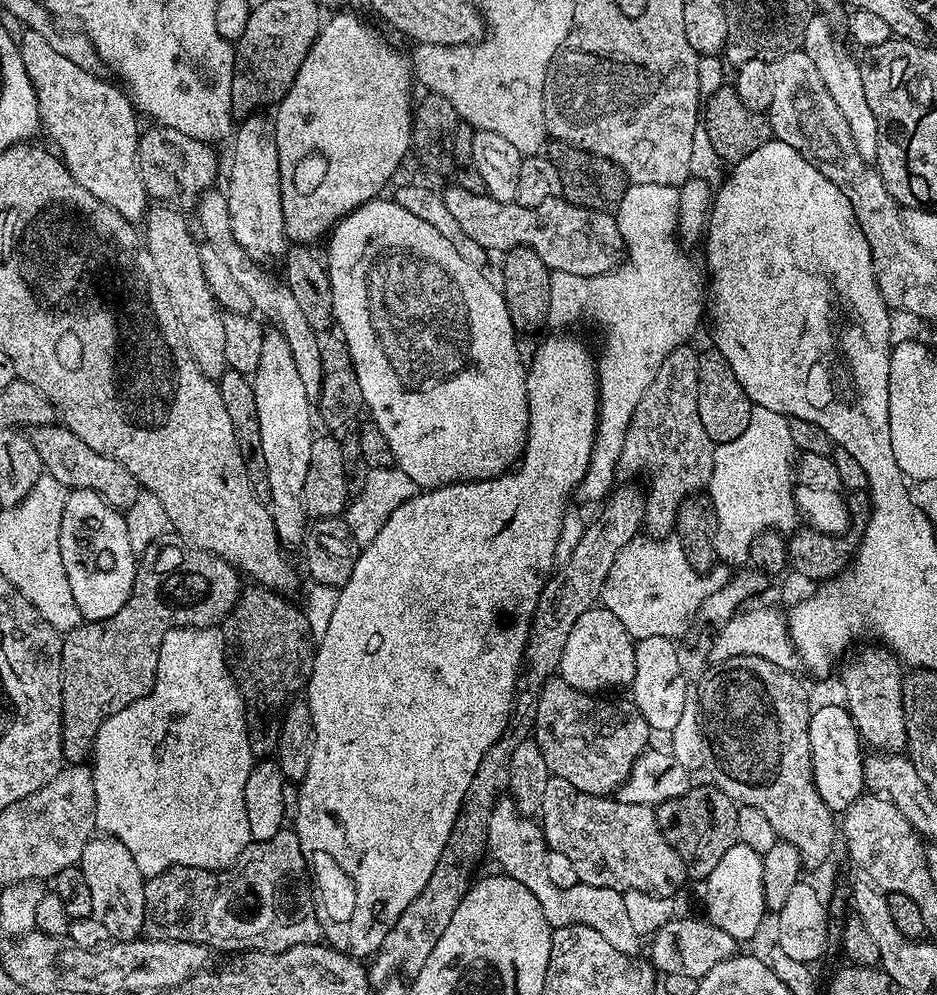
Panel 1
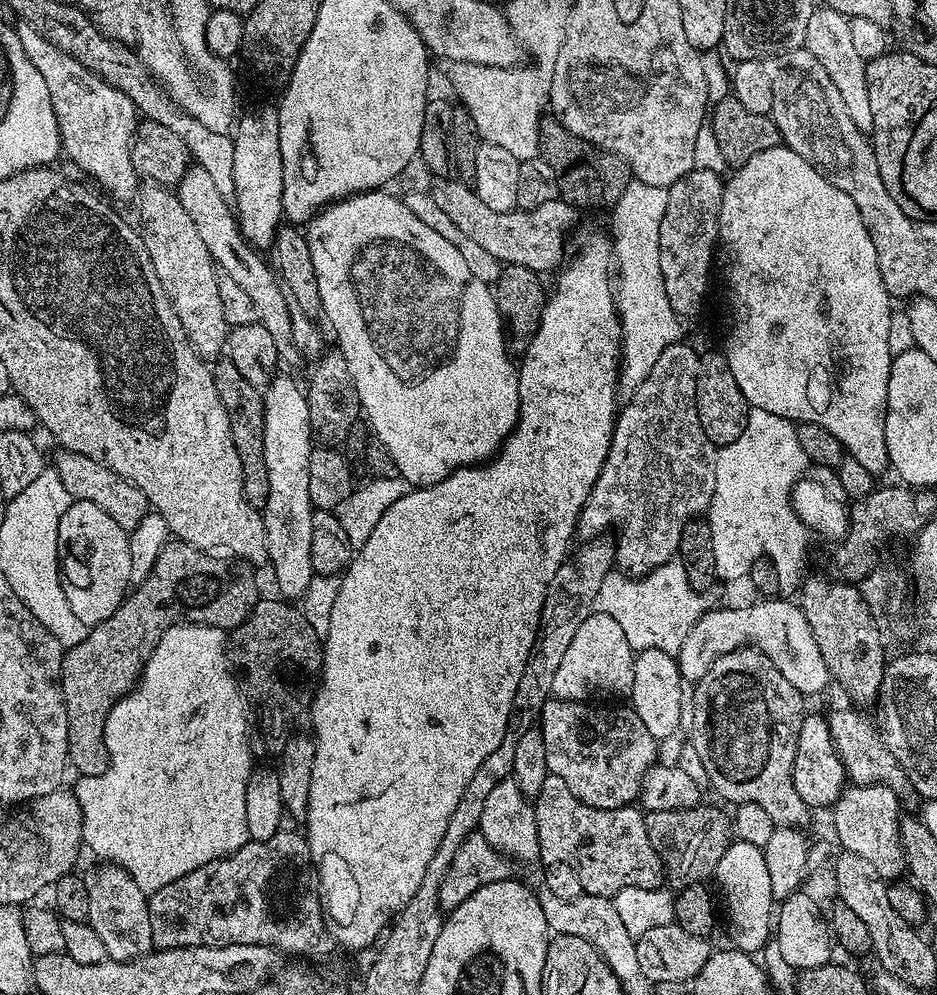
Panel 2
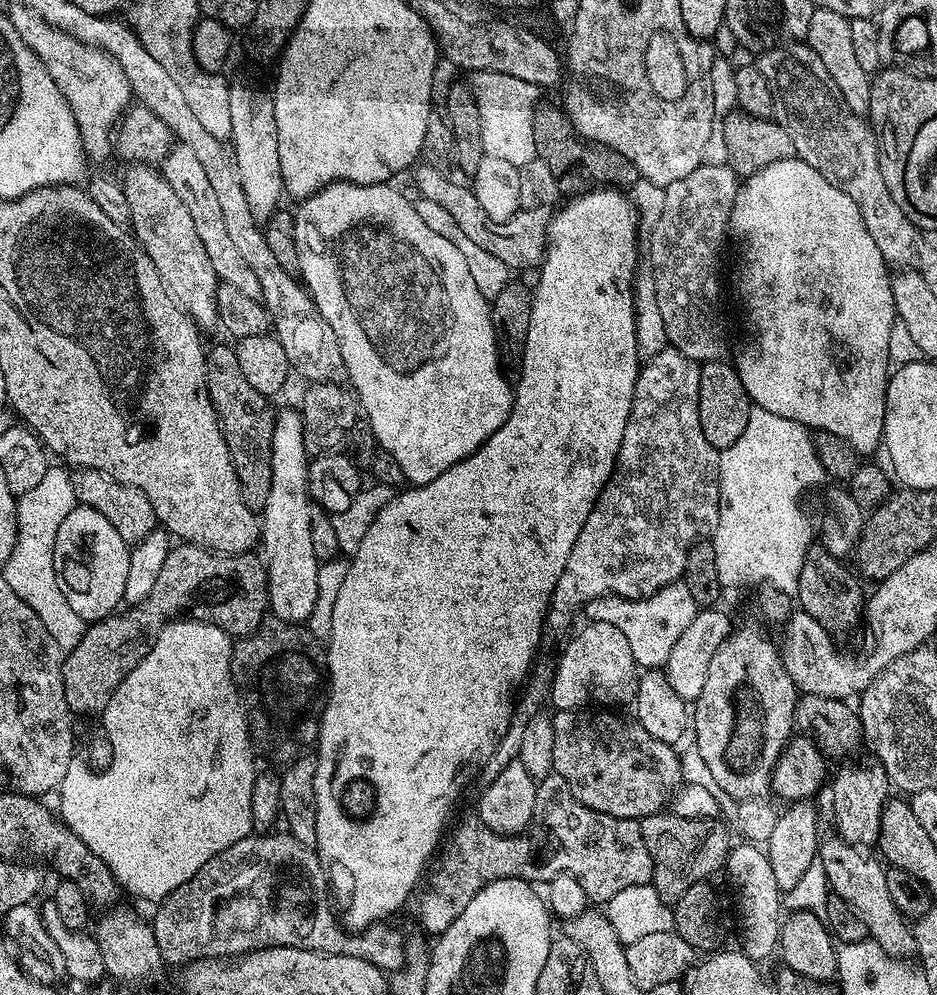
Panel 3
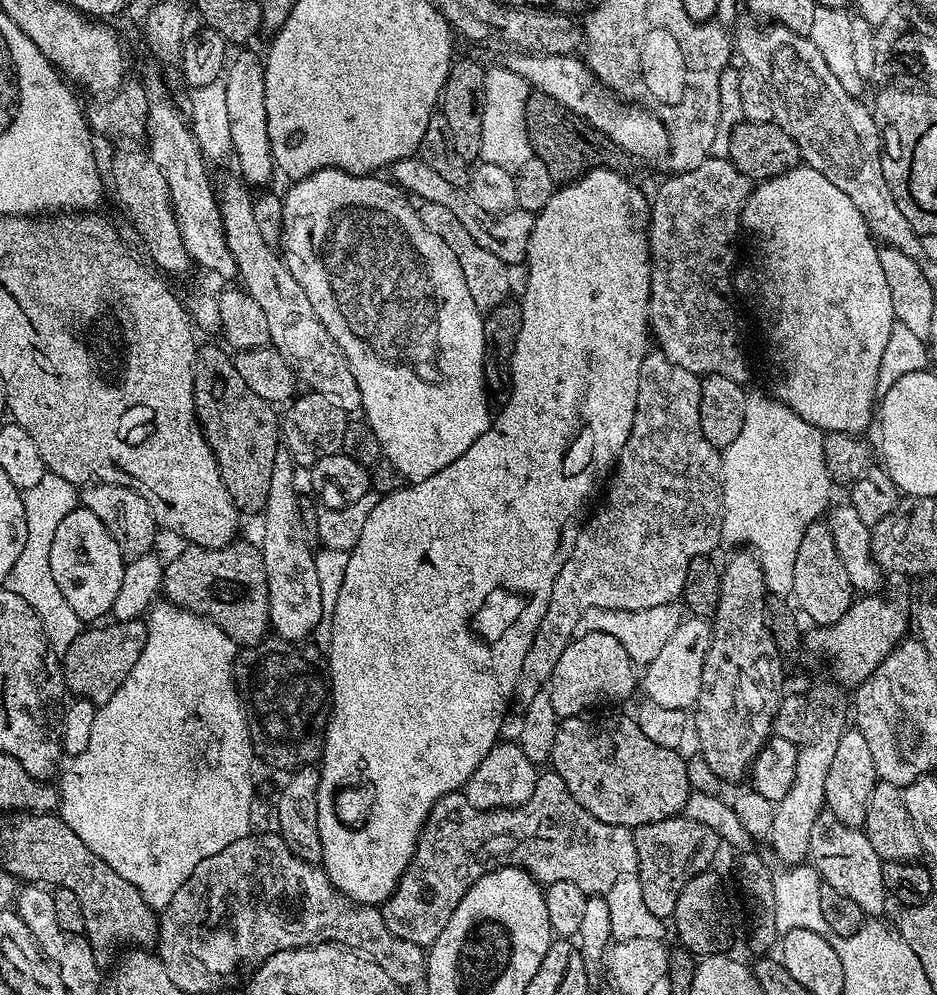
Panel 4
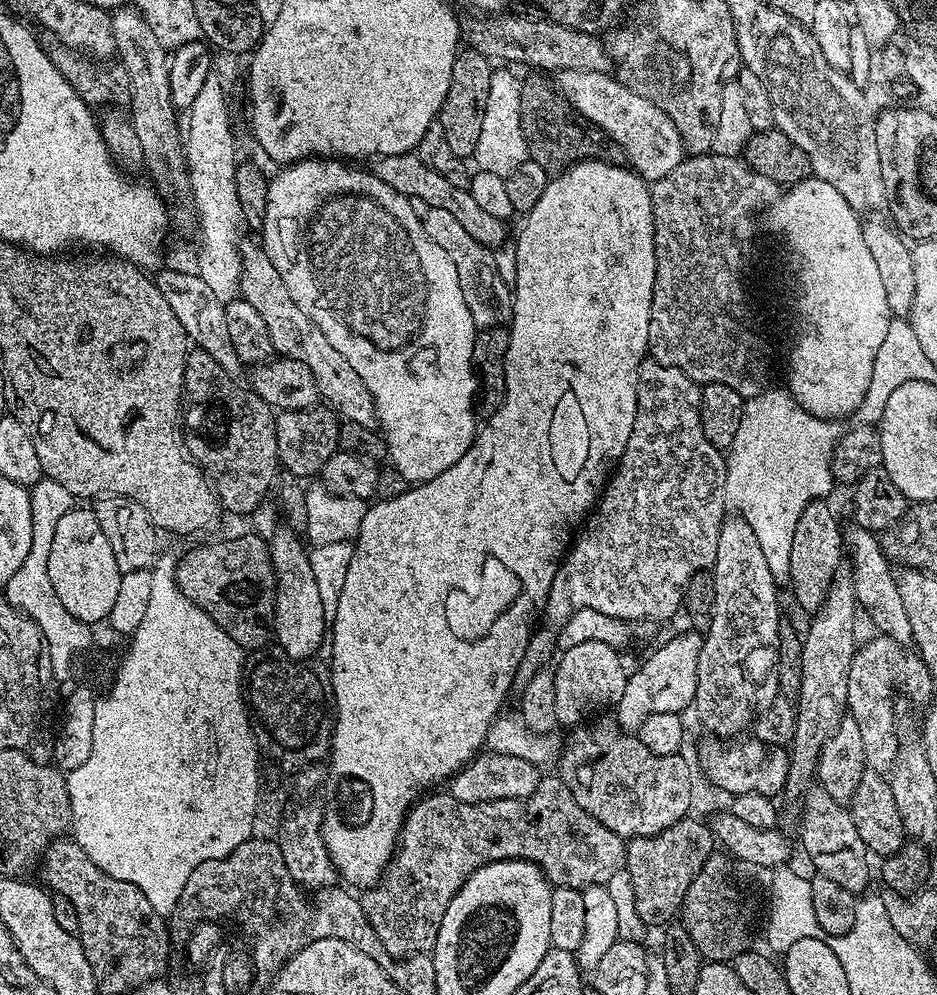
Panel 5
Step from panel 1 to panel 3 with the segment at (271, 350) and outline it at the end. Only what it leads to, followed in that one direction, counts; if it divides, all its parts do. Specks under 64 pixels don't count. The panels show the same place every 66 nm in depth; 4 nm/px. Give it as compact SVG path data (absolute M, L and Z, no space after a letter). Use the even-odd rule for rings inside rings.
M295 407L276 412L270 466L270 494L262 513L260 544L264 567L268 569L268 606L271 615L281 624L303 625L318 602L318 570L321 561L314 552L311 536L310 508L314 505L308 495L308 466L310 450L304 444L302 418Z

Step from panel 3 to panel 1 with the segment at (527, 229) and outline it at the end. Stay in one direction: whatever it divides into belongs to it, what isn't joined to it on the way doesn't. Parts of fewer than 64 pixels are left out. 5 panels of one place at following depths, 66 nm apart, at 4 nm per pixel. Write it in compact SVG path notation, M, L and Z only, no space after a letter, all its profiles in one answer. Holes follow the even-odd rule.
M459 186L451 187L442 192L446 210L450 210L458 226L462 226L462 234L474 238L474 242L489 253L503 254L512 248L522 248L533 252L552 272L575 276L603 276L625 259L626 243L611 212L586 210L563 198L527 208L515 202L498 202L486 194L476 196Z

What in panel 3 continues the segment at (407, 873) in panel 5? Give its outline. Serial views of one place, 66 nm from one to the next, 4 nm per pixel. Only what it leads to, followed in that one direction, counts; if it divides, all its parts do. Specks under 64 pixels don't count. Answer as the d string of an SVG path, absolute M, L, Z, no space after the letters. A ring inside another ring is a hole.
M555 770L545 778L539 781L536 785L536 793L534 794L534 810L532 817L528 822L527 828L519 834L511 836L501 836L500 833L490 830L490 826L486 826L479 818L472 818L472 820L464 820L456 829L447 833L446 839L443 841L442 847L439 849L438 855L435 857L434 866L436 862L436 869L432 872L432 884L428 884L424 889L419 889L416 900L416 916L420 919L420 924L428 932L439 934L445 932L450 926L450 922L454 922L454 918L458 918L458 914L462 914L462 910L466 910L466 905L469 904L470 898L474 898L474 894L478 894L478 890L482 890L490 882L498 882L502 878L514 878L515 880L527 880L529 882L547 882L550 878L554 878L558 874L568 872L572 876L578 878L578 882L582 882L582 890L586 890L589 901L607 902L614 898L614 894L618 891L624 890L630 886L638 886L639 884L651 885L652 883L652 859L650 858L650 850L646 850L646 842L642 842L642 830L640 829L639 820L631 820L630 818L614 818L610 814L602 814L598 810L590 810L586 806L582 806L582 802L578 802L572 797L572 789L569 788L566 778L562 778Z

